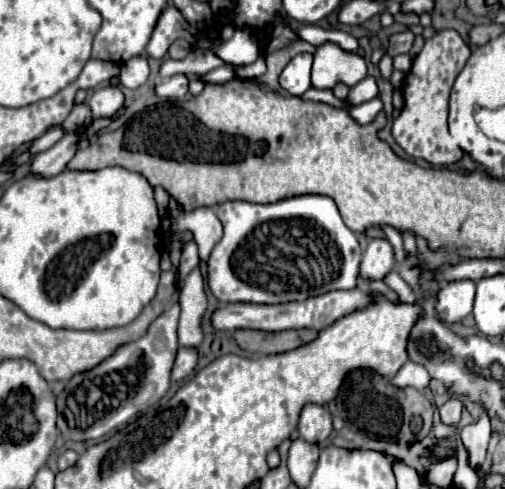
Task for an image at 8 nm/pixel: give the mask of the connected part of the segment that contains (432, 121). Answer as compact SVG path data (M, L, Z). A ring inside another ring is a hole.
M443 29L437 31L431 39L427 39L425 47L421 49L421 55L413 59L413 65L403 83L405 105L391 127L393 139L407 155L421 157L431 165L449 165L457 163L463 157L461 147L451 147L451 135L447 129L447 109L449 91L469 57L471 49L461 39L461 35L453 29Z

